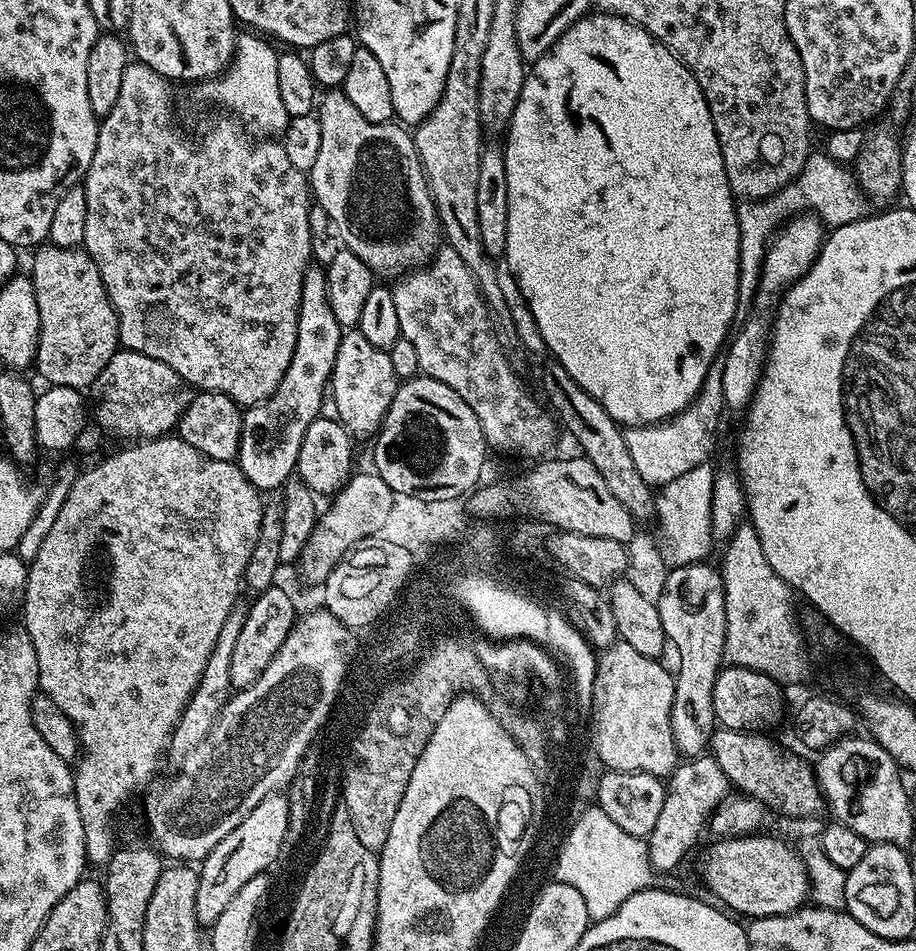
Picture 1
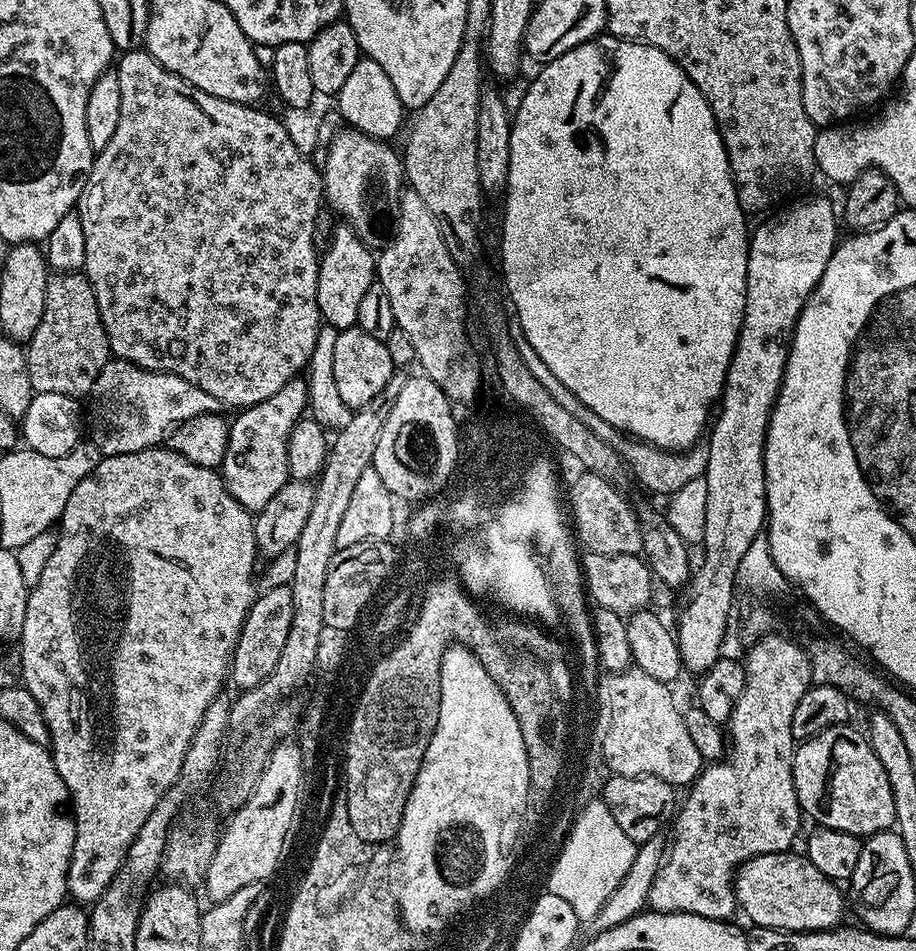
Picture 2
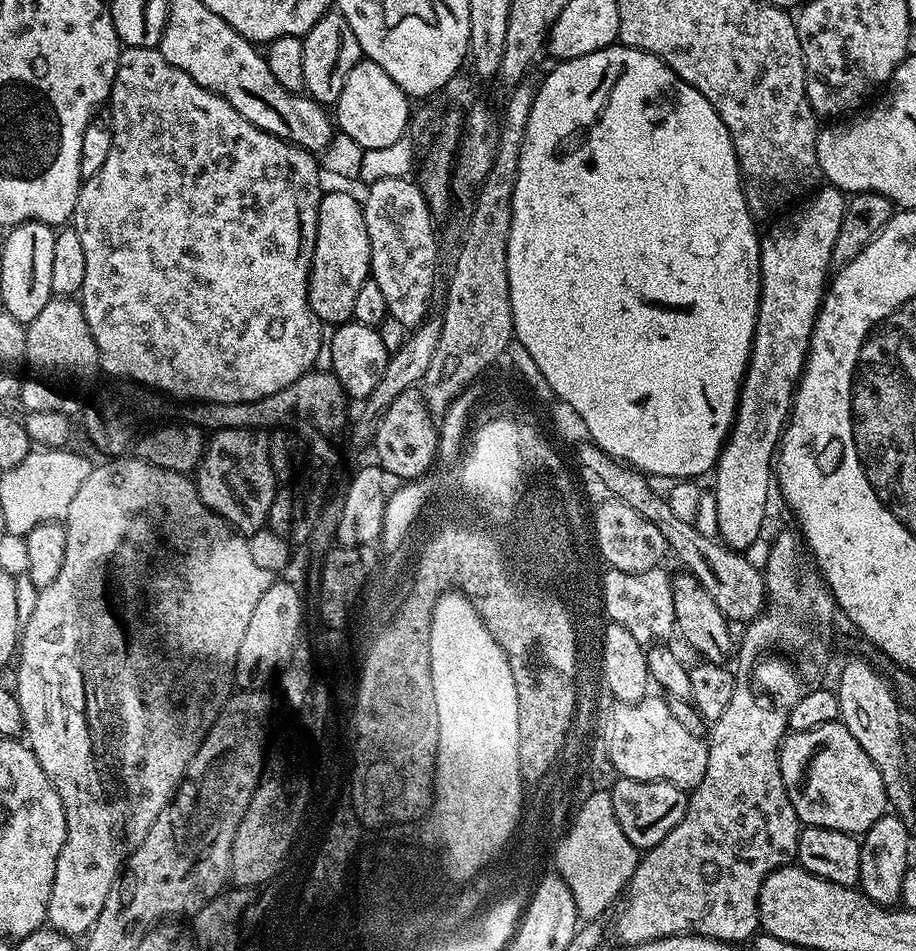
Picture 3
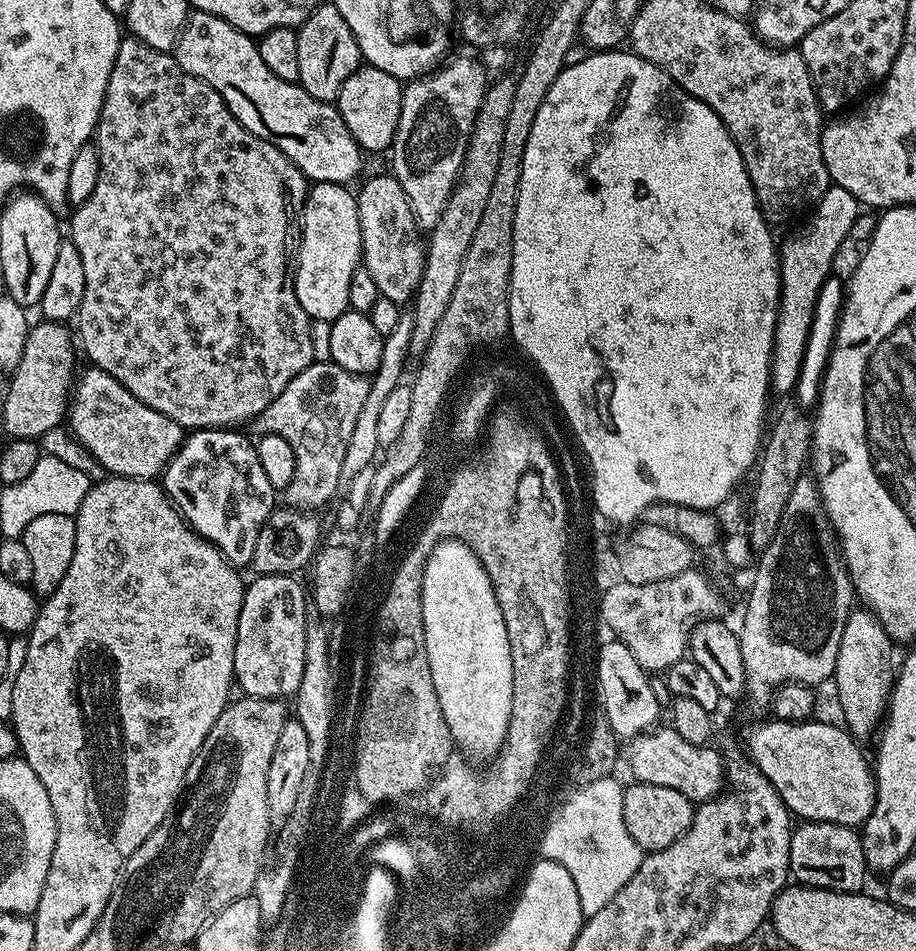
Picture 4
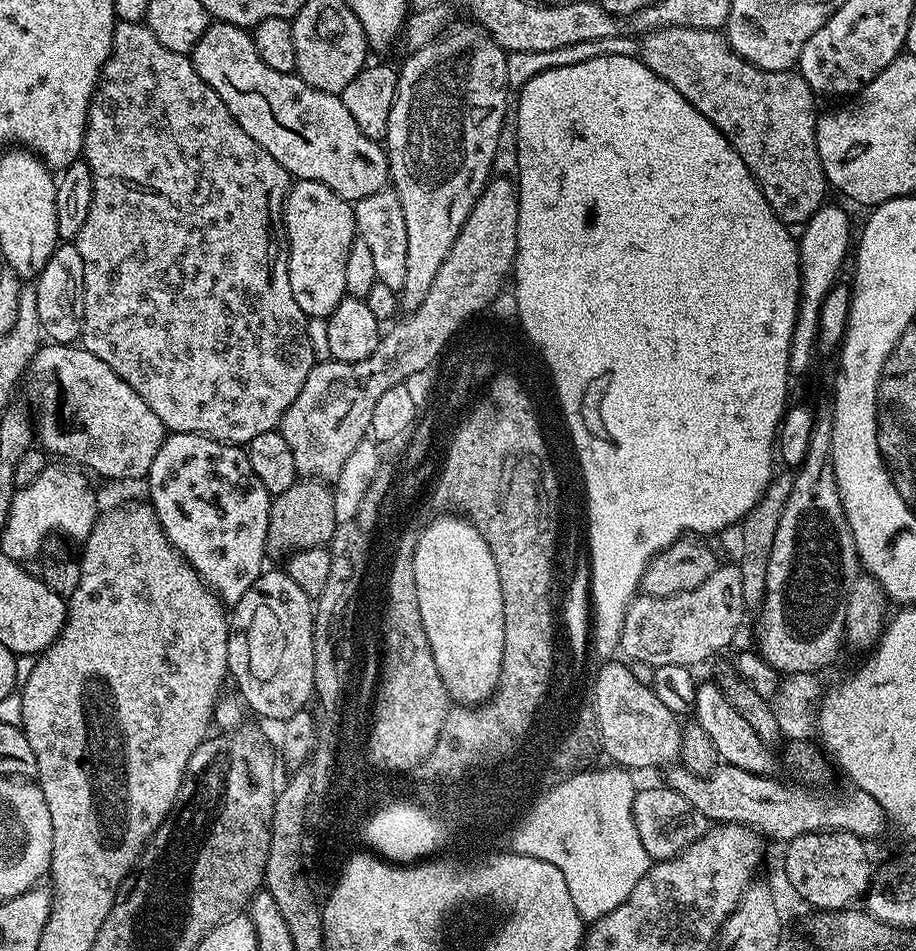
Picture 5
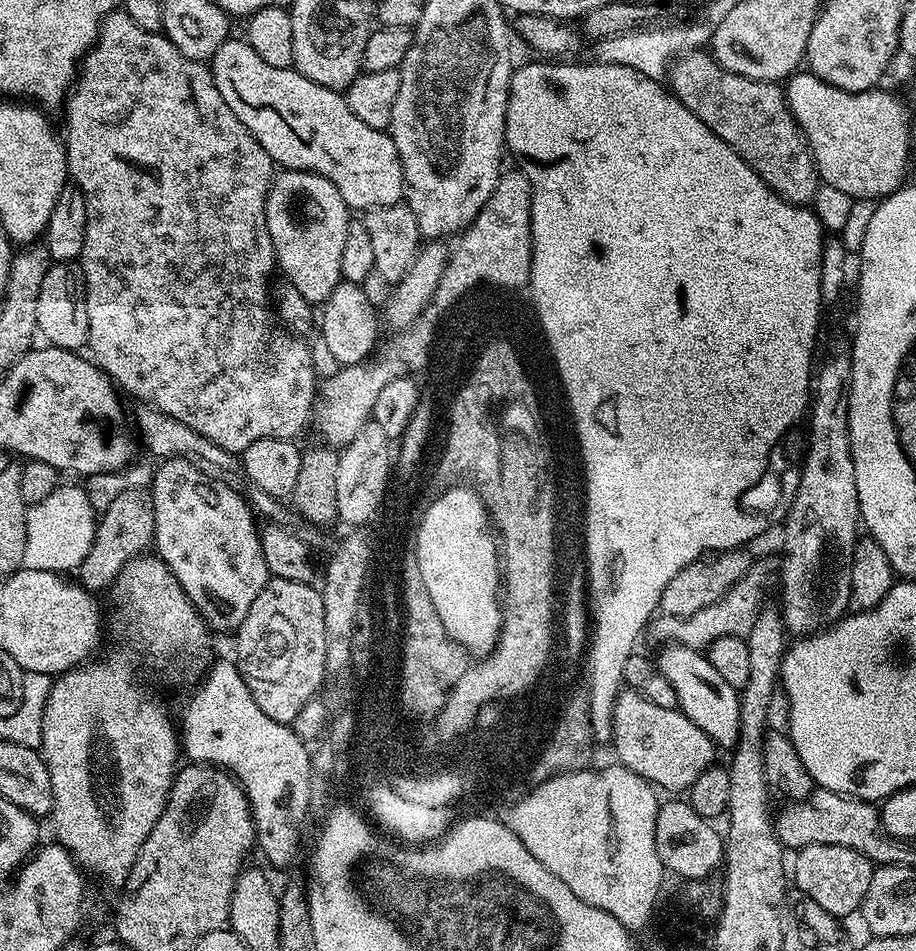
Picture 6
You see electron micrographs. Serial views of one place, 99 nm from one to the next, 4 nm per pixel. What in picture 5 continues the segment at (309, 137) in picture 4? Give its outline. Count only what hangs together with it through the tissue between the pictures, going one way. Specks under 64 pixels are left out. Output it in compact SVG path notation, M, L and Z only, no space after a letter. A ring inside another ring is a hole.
M209 23L202 38L198 38L192 47L190 59L197 74L215 90L222 102L226 102L238 126L242 126L242 130L246 130L246 134L250 134L258 146L274 154L274 158L278 158L278 162L288 171L289 177L322 182L330 186L334 194L349 202L370 198L370 194L378 194L389 187L388 154L381 141L371 140L362 134L358 122L354 122L339 95L311 88L295 72L270 70L270 66L258 58L258 50L254 50L254 42L245 29L236 24Z

